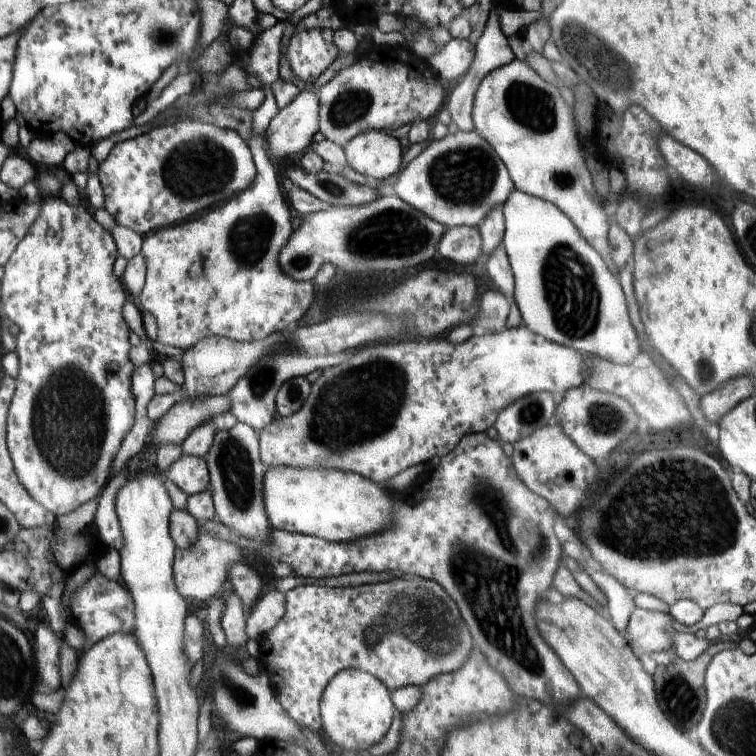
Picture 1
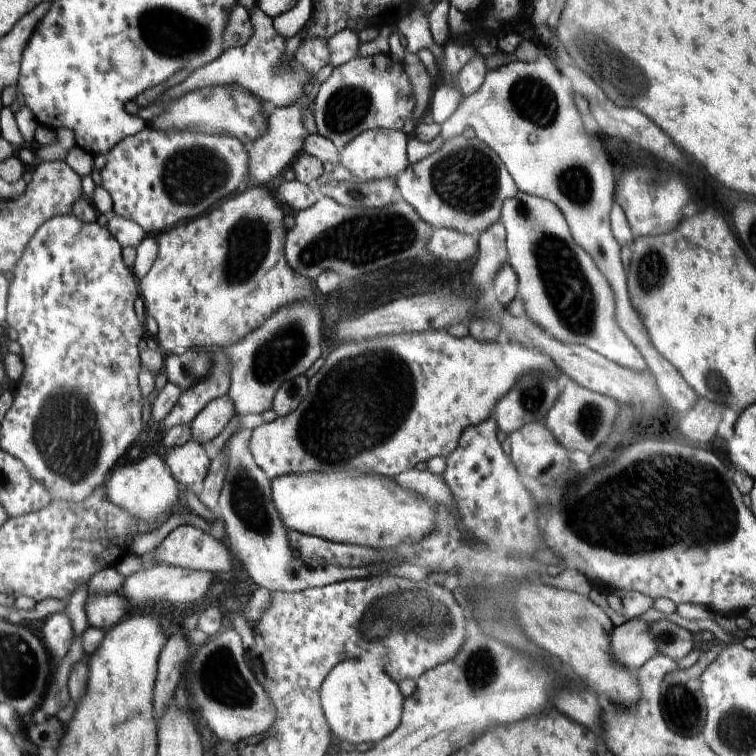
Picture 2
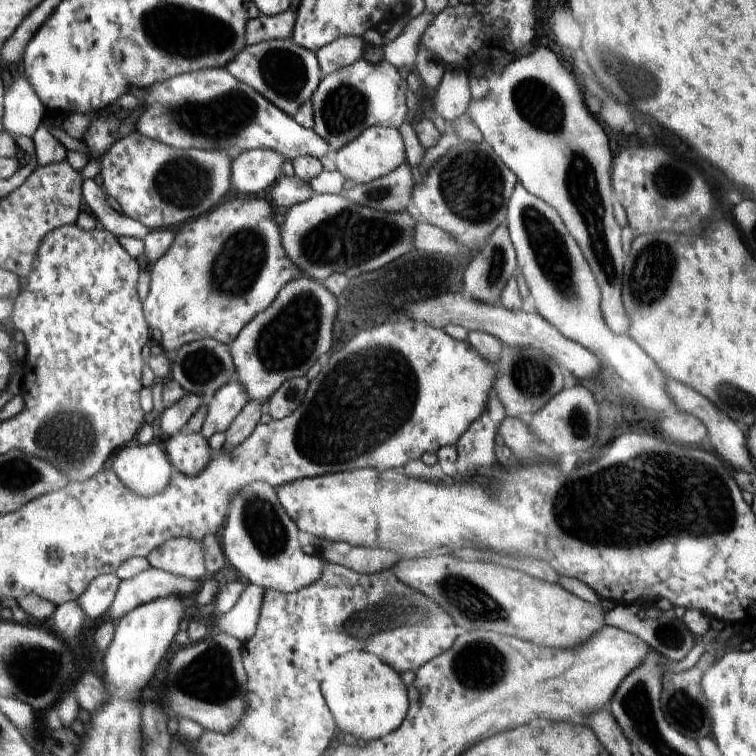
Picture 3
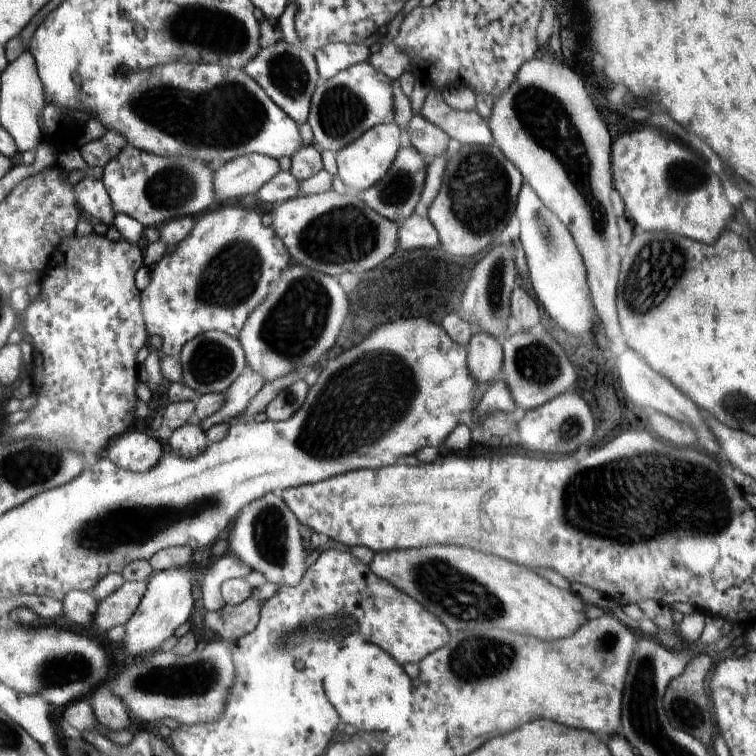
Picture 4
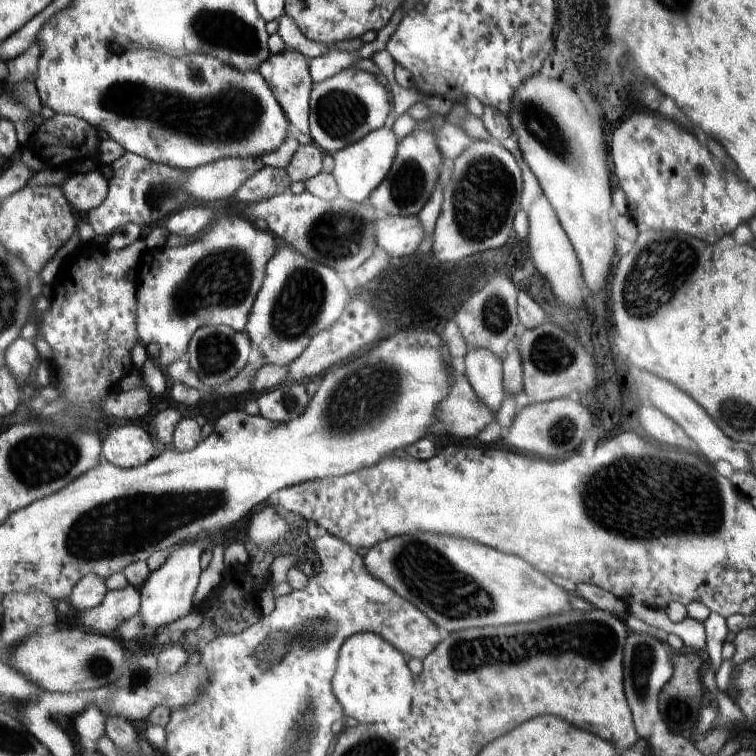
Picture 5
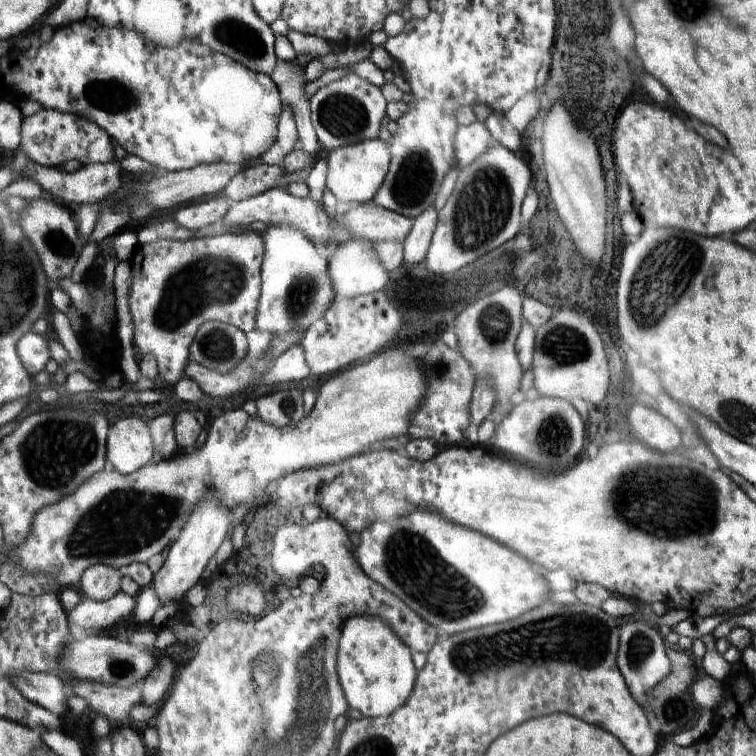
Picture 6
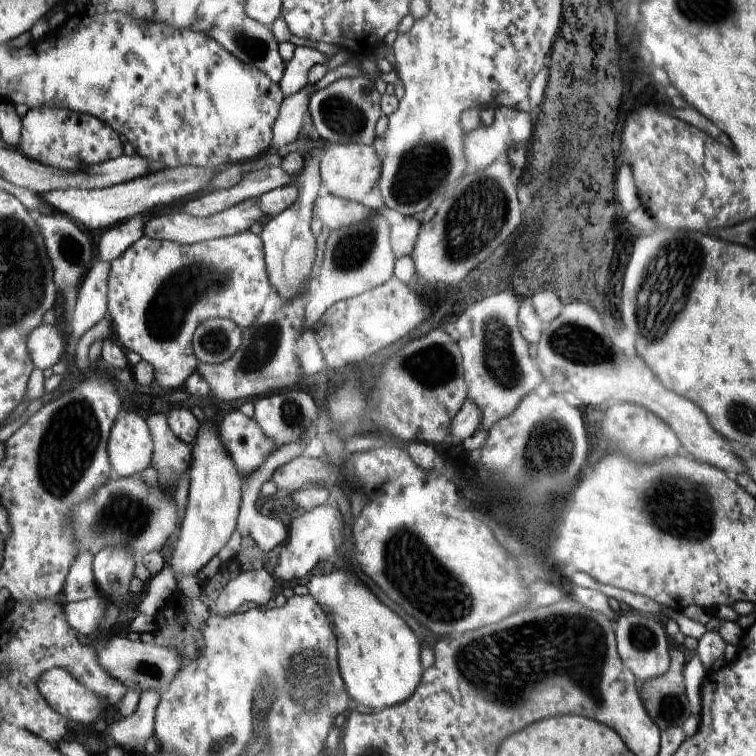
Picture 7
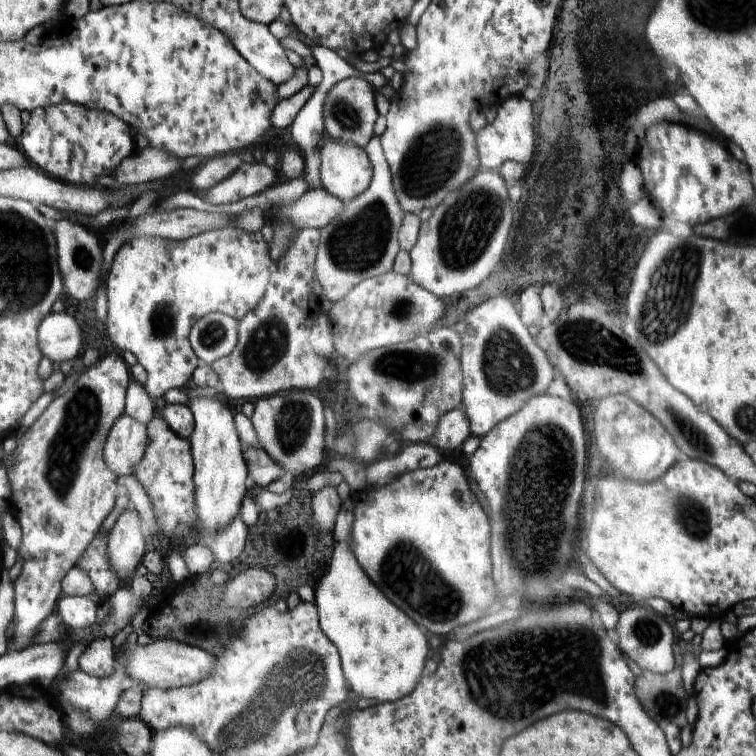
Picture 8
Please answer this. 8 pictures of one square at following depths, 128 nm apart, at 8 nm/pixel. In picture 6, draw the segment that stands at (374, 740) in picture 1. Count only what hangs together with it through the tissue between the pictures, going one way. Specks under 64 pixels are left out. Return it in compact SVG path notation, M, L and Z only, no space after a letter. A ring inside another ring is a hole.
M361 615L344 623L339 640L340 678L350 711L357 716L385 717L402 708L414 688L416 671L408 645L378 617Z

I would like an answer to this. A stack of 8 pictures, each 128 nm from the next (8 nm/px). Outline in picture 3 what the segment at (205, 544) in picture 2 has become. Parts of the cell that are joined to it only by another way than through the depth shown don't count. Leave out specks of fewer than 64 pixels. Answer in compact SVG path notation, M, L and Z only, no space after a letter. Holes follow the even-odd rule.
M174 537L147 560L152 566L185 576L190 580L203 580L208 576L204 566L202 541L188 537Z

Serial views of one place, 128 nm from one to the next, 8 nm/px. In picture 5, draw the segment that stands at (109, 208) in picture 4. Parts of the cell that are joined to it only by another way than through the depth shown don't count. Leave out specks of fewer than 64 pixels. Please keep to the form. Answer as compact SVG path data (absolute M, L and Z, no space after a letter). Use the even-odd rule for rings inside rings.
M99 169L73 174L62 185L75 208L84 212L100 208L108 198L110 187L110 180L104 178L104 174Z

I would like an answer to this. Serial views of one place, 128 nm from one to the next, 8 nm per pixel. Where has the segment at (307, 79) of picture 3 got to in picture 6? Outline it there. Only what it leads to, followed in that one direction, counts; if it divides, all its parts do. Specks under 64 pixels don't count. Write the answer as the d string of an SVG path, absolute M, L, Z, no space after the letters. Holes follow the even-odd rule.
M277 62L274 70L268 75L278 86L282 100L287 107L291 108L298 139L303 143L303 151L311 156L311 164L301 171L286 173L283 183L288 186L290 183L304 183L316 162L315 152L318 150L318 139L312 126L311 110L309 107L309 94L305 91L307 80L304 72L296 65L288 65Z

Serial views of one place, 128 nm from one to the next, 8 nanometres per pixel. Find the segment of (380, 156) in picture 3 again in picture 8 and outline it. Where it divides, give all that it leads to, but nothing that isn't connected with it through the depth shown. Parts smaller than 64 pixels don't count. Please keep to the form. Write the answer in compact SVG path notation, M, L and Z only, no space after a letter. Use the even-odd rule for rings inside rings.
M331 138L320 149L321 186L347 203L362 194L372 180L372 163L365 148Z

